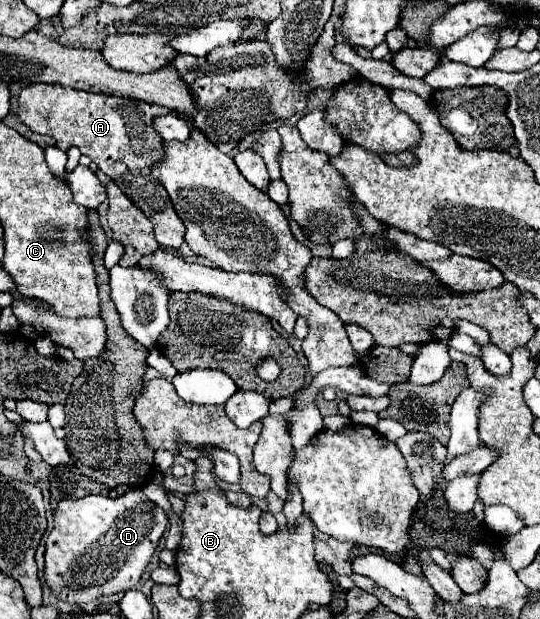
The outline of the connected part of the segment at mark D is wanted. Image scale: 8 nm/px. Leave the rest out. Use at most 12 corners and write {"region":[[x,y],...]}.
{"region":[[139,489],[63,499],[45,577],[69,603],[137,587],[169,519]]}

